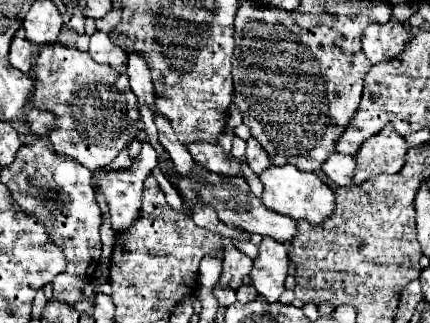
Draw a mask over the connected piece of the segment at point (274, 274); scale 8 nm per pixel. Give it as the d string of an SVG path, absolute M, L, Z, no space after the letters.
M264 237L258 247L258 257L250 271L250 285L268 303L276 303L284 291L284 279L288 277L288 251L282 243Z

